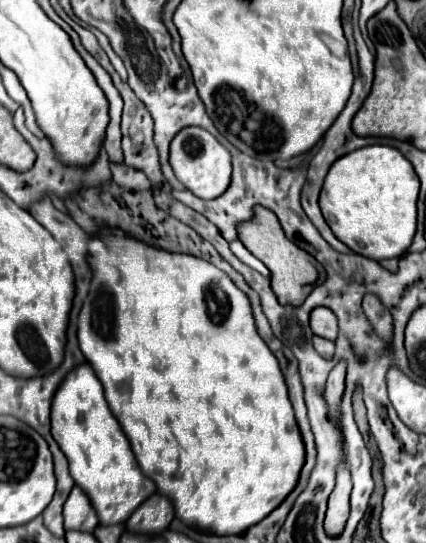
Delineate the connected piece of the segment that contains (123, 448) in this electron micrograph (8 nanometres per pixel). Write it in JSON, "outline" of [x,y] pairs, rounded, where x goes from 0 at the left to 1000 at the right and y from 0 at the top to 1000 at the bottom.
{"outline":[[[192,670],[155,692],[122,737],[117,766],[122,803],[160,843],[164,877],[221,928],[235,965],[291,965],[343,913],[366,906],[366,891],[333,873],[277,773],[263,766],[244,737],[239,707],[221,692],[211,670]]]}

